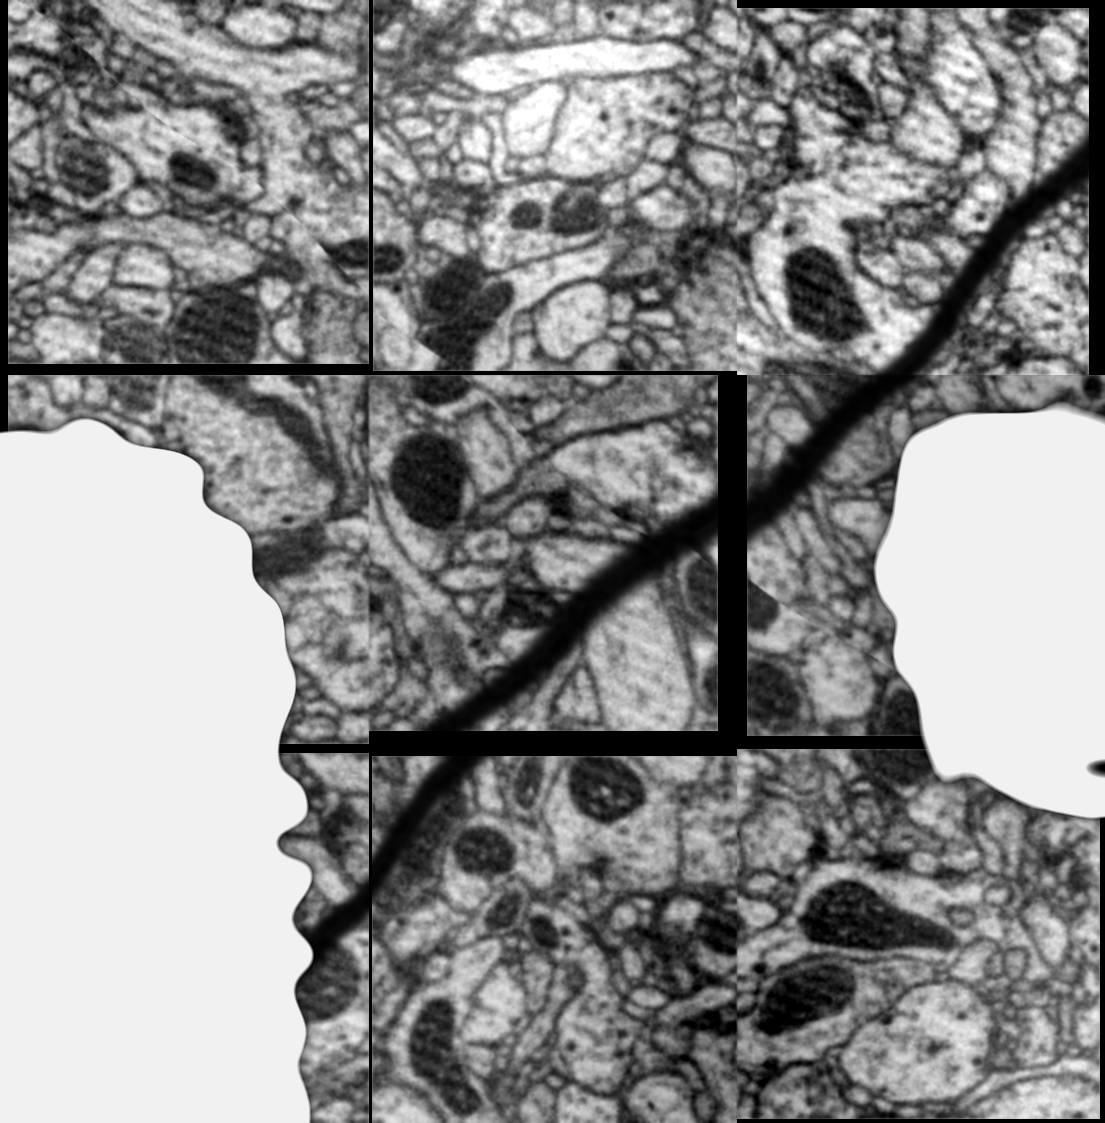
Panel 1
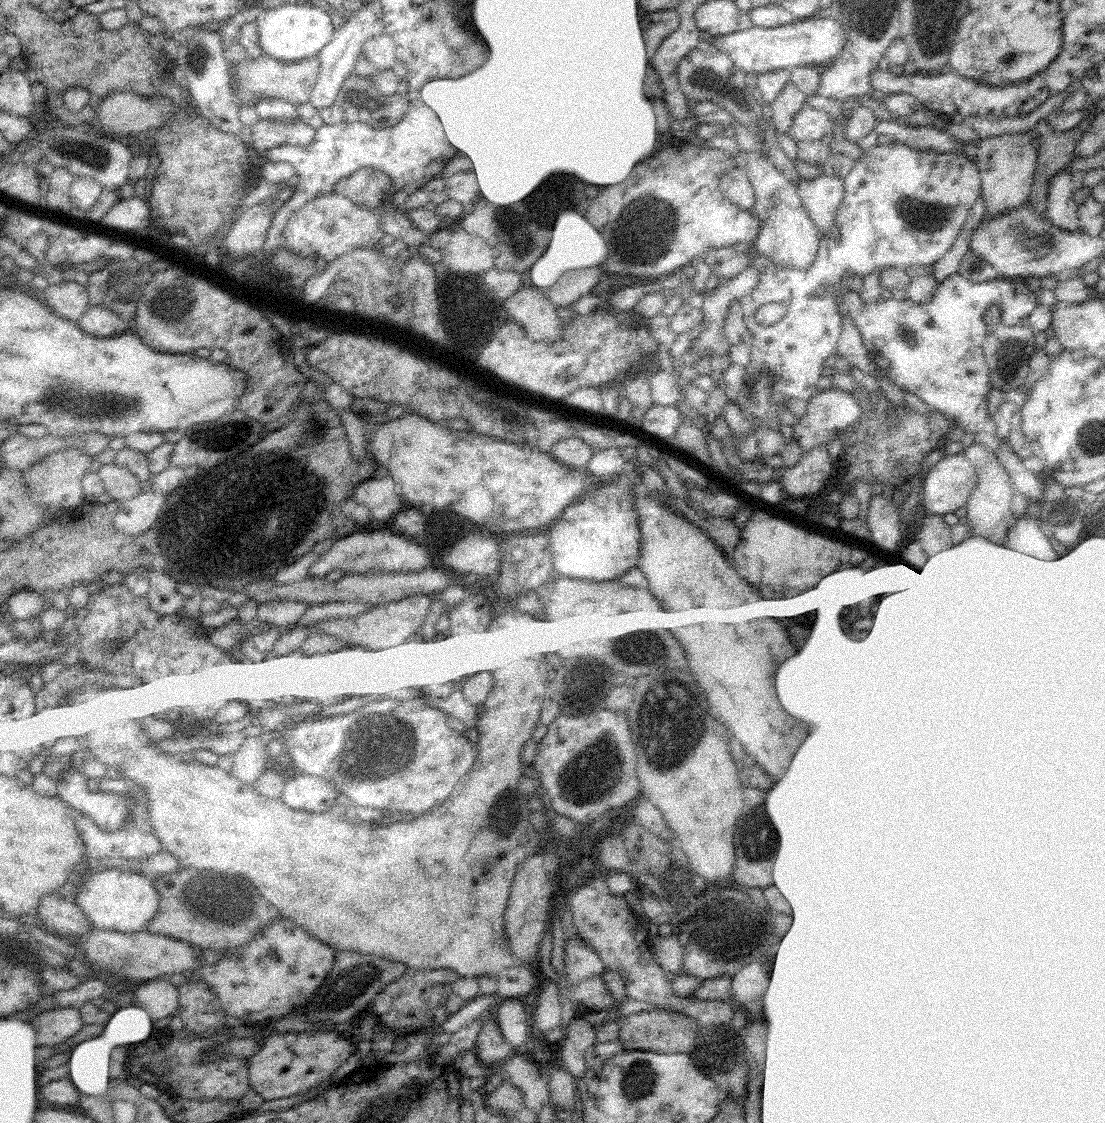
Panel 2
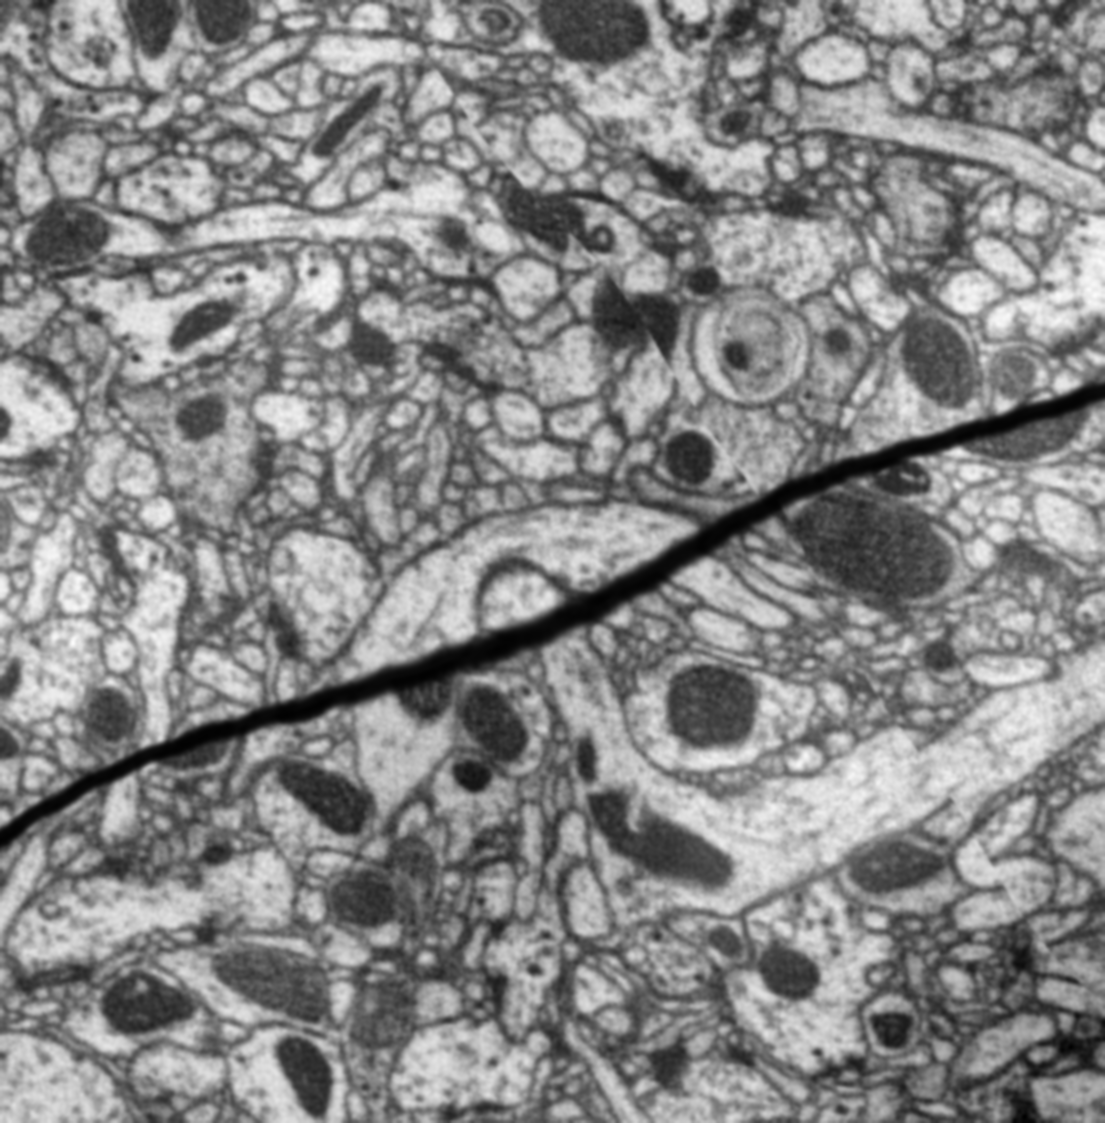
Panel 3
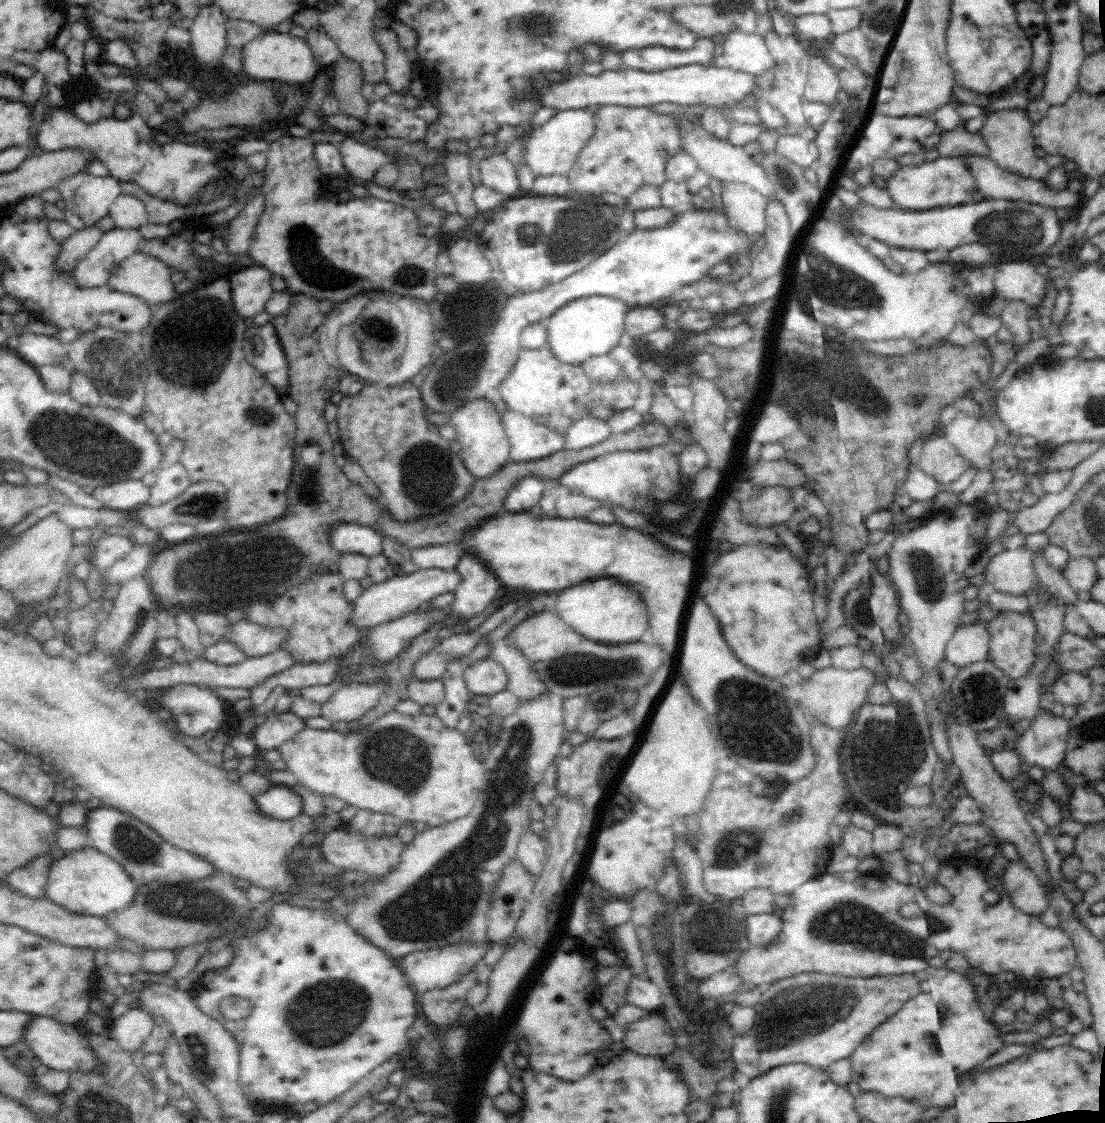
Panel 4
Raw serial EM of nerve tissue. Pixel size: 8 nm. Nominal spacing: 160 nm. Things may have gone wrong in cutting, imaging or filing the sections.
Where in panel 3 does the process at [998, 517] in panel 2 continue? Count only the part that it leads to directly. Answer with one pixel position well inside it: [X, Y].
[98, 468]

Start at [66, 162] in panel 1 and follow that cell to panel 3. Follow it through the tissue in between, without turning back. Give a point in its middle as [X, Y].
[1031, 214]

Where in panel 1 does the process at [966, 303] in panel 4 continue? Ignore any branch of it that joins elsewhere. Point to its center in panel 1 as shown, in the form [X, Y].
[804, 268]

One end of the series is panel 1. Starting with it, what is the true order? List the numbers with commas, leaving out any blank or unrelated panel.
1, 4, 3, 2

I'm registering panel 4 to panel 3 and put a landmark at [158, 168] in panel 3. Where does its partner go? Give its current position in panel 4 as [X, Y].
[924, 162]

